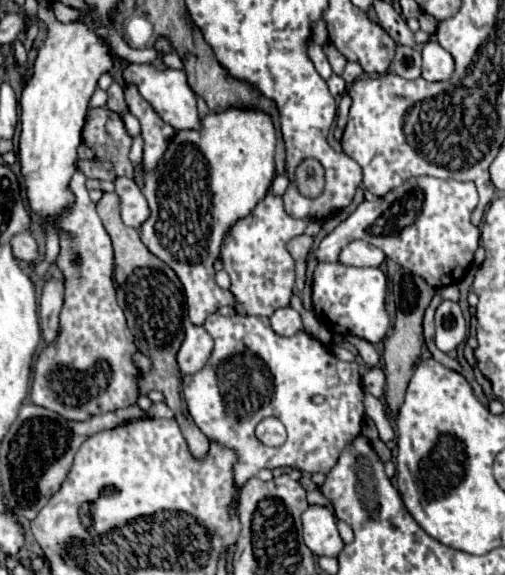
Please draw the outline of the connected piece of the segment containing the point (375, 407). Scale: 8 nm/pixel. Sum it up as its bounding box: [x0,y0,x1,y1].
[364,394,395,443]

